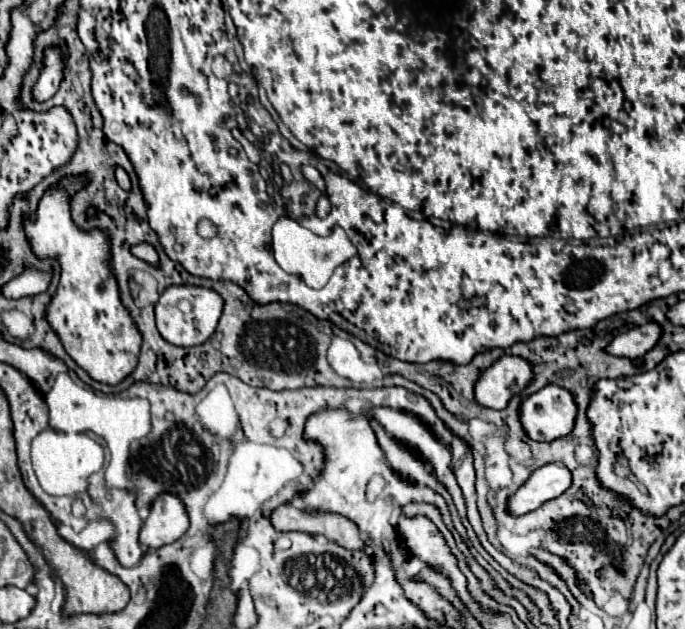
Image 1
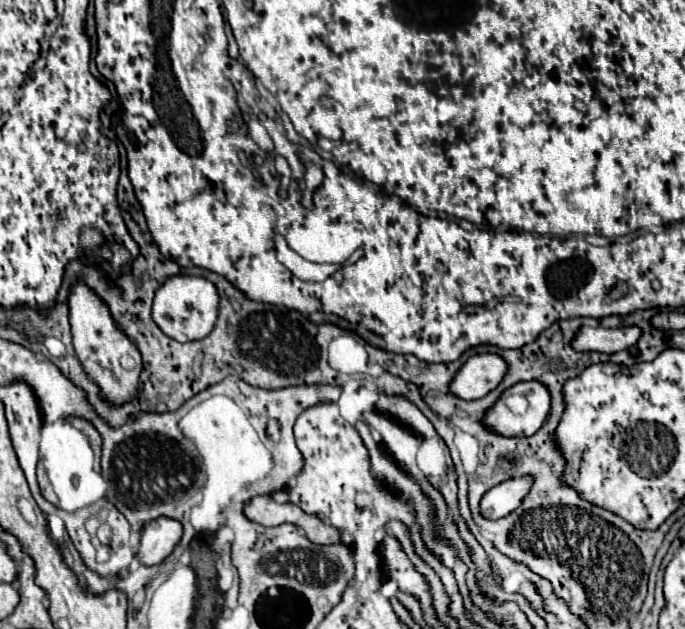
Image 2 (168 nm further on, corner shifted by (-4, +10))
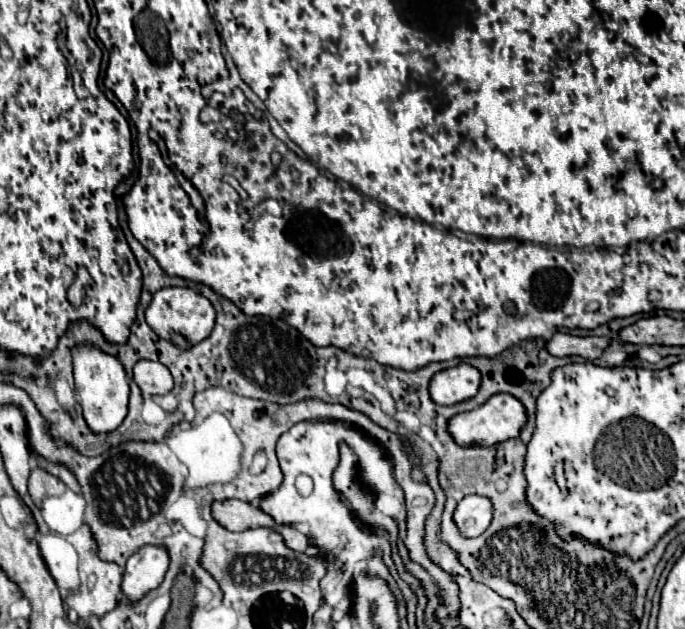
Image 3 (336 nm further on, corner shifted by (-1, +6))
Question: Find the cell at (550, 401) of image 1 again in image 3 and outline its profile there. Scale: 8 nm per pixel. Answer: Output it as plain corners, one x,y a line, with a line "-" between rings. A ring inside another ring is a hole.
495,394
479,408
453,416
451,424
447,424
447,432
451,432
451,438
459,446
493,446
519,436
523,424
525,424
525,408
521,406
521,402
511,394

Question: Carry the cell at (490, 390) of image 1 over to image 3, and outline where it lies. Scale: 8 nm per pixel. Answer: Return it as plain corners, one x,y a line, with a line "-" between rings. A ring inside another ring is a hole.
457,364
453,368
445,368
431,378
429,392
431,400
439,406
451,406
463,400
469,400
477,394
481,384
481,374
477,368
469,364

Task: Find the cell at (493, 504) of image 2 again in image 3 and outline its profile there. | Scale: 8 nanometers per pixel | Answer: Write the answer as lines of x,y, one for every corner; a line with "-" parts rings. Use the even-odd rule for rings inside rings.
465,496
455,512
453,512
453,522
459,528
459,534
463,538
475,538
483,534
493,518
493,508
489,498
483,496

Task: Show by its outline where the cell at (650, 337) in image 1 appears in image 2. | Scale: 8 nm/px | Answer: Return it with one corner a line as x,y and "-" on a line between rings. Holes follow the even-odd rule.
584,326
580,328
572,346
582,352
594,350
604,354
614,354
634,346
640,340
640,336
642,336
642,330
638,326
624,326
616,330
602,328
602,326

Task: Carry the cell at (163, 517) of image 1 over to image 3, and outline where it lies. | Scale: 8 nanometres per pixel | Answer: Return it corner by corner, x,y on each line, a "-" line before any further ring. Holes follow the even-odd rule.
143,546
127,560
121,592
127,602
139,602
147,592
159,588
169,566
169,556
161,546

